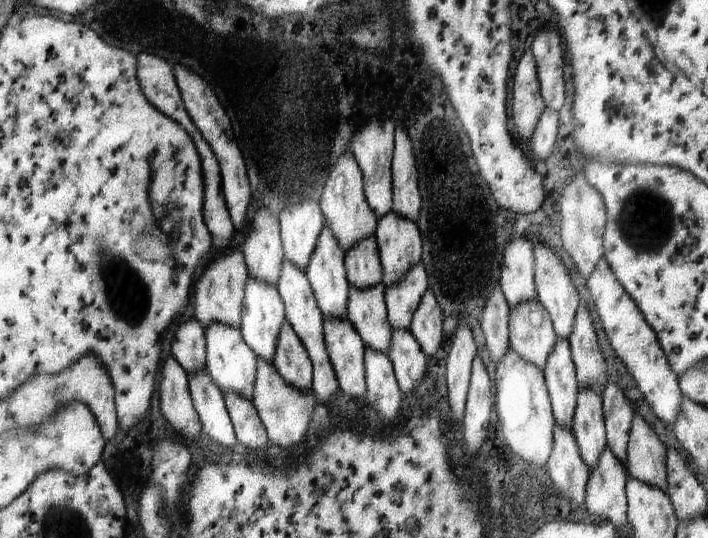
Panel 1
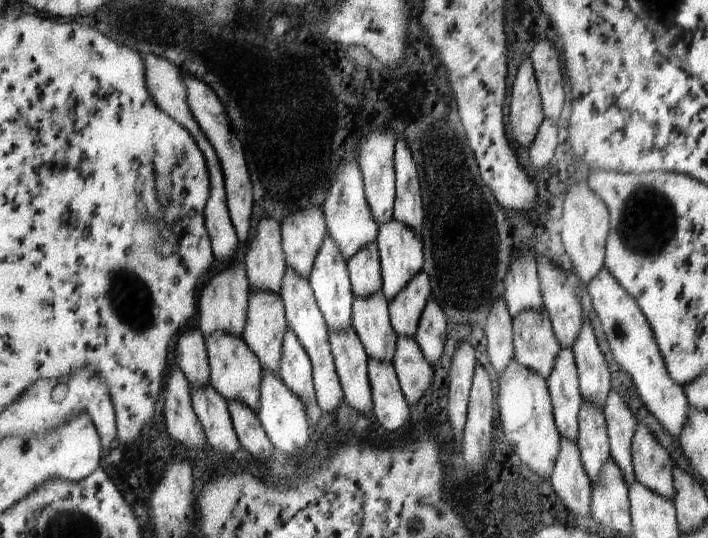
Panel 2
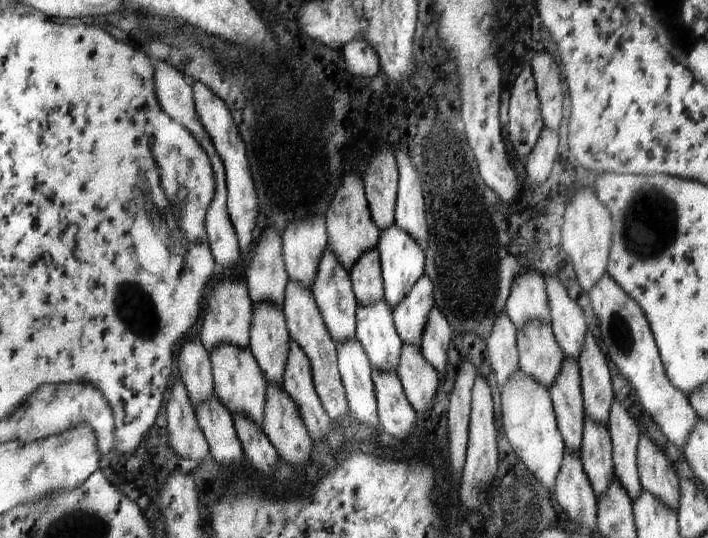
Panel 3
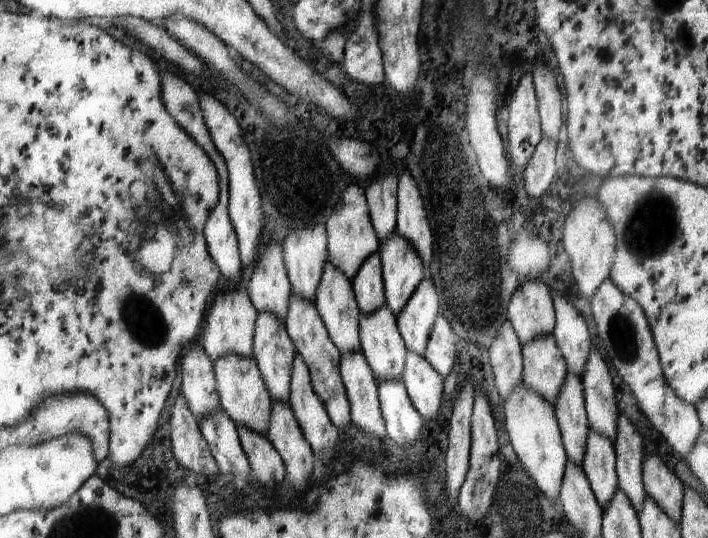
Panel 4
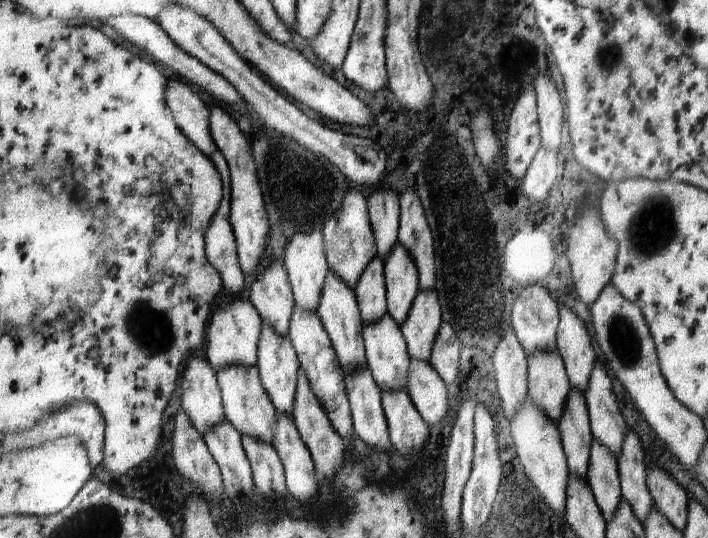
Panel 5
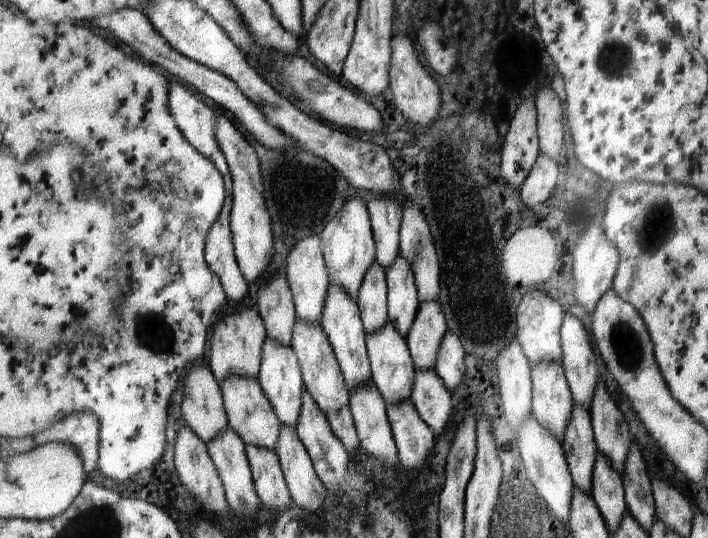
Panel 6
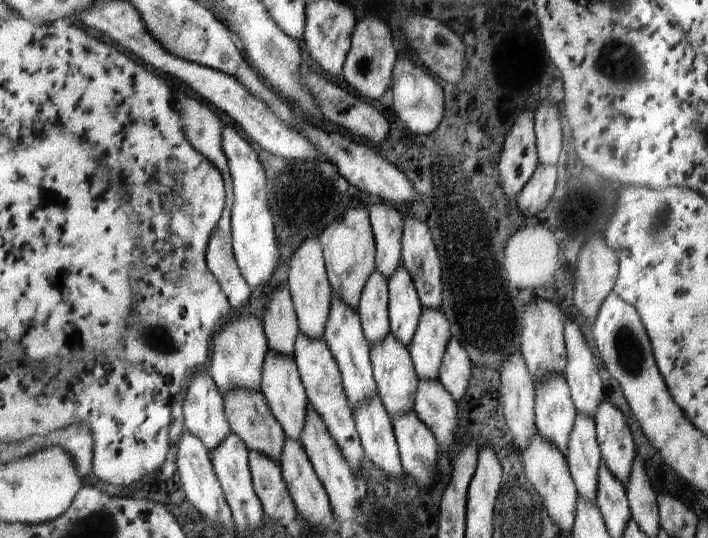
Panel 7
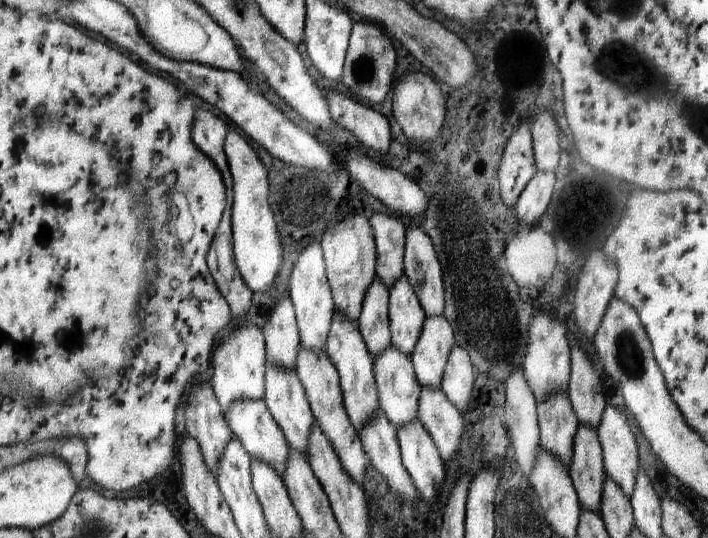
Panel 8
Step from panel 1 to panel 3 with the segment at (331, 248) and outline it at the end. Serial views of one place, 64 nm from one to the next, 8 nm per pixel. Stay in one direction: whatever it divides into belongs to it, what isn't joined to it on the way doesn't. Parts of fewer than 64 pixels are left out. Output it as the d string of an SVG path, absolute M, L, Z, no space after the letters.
M329 245L319 261L318 271L310 292L332 340L343 342L354 339L357 324L356 310L359 303L356 301L348 272L338 263Z

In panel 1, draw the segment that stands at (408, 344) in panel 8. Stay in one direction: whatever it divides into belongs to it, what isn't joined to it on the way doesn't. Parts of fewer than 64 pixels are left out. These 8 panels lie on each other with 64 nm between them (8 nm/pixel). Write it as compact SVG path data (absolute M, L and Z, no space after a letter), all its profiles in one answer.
M388 212L377 218L374 232L382 266L384 286L396 284L422 256L422 241L416 222Z

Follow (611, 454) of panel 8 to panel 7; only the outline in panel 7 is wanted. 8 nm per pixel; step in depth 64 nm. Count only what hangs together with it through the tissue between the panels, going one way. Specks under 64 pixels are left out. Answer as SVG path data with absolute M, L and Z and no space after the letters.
M605 400L600 404L597 416L594 418L597 442L601 451L602 463L610 473L624 486L628 485L630 474L637 456L632 432L628 421L622 412Z

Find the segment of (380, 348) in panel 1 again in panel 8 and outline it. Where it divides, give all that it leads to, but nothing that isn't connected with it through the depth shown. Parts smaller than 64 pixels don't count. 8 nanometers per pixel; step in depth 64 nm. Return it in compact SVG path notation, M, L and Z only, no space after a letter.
M390 344L388 349L374 357L373 366L381 412L396 428L411 424L418 417L422 388L417 382L411 358Z

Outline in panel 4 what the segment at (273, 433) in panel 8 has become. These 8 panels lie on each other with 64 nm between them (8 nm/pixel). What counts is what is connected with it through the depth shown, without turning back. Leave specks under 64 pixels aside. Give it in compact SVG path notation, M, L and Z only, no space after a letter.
M227 355L214 361L213 366L221 410L234 422L235 427L243 427L267 437L273 401L267 386L262 381L256 362L253 359Z

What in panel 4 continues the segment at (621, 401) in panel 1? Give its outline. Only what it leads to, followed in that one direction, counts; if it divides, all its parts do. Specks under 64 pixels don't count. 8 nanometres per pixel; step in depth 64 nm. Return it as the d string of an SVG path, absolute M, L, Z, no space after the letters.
M618 414L618 426L616 426L616 438L613 445L616 453L618 486L638 513L642 510L644 498L648 497L644 480L642 480L644 446L642 436L638 434L636 426L622 414Z

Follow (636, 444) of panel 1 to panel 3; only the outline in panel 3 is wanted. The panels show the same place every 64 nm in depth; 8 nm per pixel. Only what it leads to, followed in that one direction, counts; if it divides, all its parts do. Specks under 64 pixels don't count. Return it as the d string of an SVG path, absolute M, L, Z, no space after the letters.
M640 434L637 464L642 489L651 493L668 509L677 512L681 480L668 458L646 436Z

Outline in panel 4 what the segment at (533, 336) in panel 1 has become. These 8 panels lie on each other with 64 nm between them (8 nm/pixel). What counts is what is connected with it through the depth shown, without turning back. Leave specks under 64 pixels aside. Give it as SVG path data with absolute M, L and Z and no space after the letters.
M553 334L522 344L522 362L523 384L554 407L566 380L567 366Z

